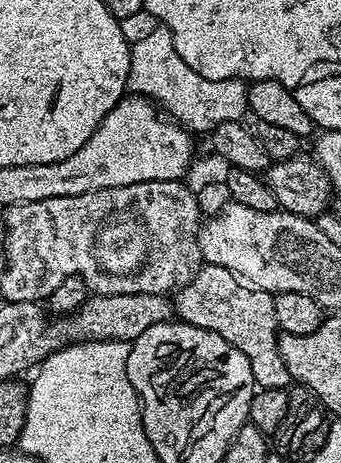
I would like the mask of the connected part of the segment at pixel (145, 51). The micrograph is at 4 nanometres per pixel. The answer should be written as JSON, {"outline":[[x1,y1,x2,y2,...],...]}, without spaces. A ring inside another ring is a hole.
{"outline":[[161,25,131,46,127,86,133,94,143,95,160,104,175,122,194,133,209,133,220,123,241,122,249,112,248,85,243,80,208,81,200,76,184,63,176,52,171,31]]}

